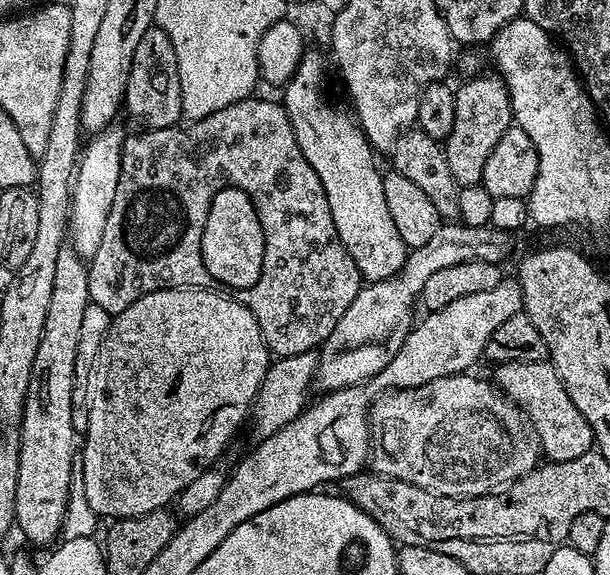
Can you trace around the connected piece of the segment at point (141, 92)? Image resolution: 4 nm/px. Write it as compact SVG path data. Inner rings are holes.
M148 27L146 33L142 33L142 41L138 41L138 49L134 49L134 61L130 65L123 106L138 122L144 123L140 125L148 129L174 127L181 122L184 110L178 65L170 37L166 37L161 27Z

